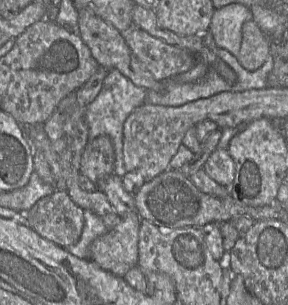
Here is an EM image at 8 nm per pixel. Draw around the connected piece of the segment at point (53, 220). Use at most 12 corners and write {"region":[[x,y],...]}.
{"region":[[55,190],[25,215],[31,229],[61,247],[77,243],[84,211]]}

